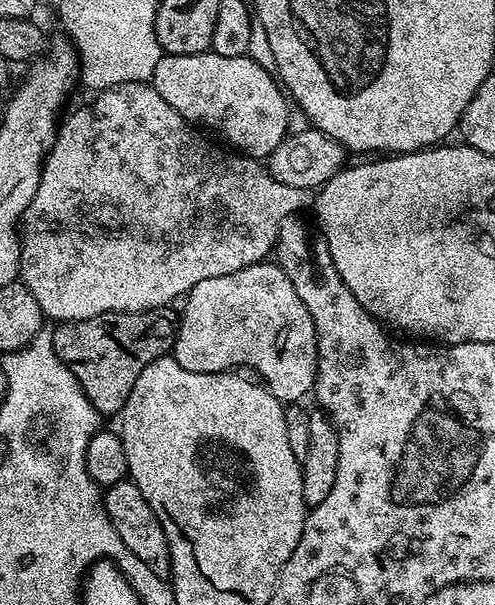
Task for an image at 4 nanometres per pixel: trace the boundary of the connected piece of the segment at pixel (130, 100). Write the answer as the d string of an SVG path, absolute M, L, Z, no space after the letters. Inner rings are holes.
M152 83L120 84L98 91L94 96L97 97L86 108L77 108L60 121L57 141L41 168L39 190L35 190L35 198L31 198L31 206L27 206L19 225L20 283L35 294L35 302L39 302L42 313L48 319L50 316L53 322L86 320L104 312L146 312L152 308L164 308L173 299L188 296L189 291L206 278L223 278L223 274L235 274L235 270L268 261L277 246L279 226L283 226L289 216L300 213L308 200L310 203L311 196L306 189L292 188L287 186L287 182L279 182L279 178L270 174L260 159L226 150L220 143L212 144L204 131L198 130L178 112L171 110L167 102L163 102L159 90L155 90Z

